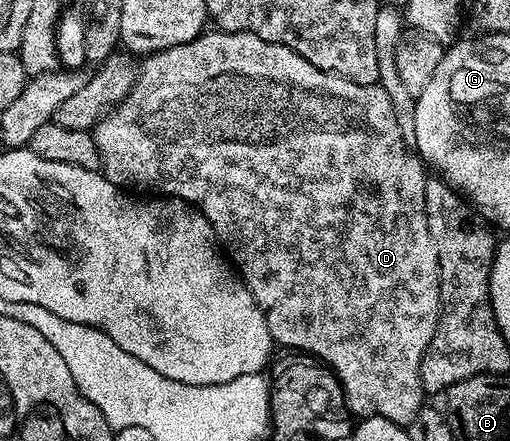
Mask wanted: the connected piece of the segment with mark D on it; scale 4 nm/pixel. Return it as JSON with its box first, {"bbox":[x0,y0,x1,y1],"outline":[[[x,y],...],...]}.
{"bbox":[94,32,440,424],"outline":[[[205,32],[199,38],[195,38],[193,42],[178,44],[174,48],[166,48],[157,54],[147,55],[139,63],[136,83],[132,85],[131,92],[96,123],[94,137],[96,139],[96,147],[100,153],[102,173],[115,186],[131,188],[136,192],[151,192],[156,196],[180,198],[184,202],[192,203],[196,209],[204,213],[206,220],[210,220],[210,224],[214,228],[217,242],[226,251],[231,265],[235,267],[240,277],[244,279],[245,284],[248,286],[248,291],[252,293],[254,300],[258,304],[258,308],[264,314],[266,328],[270,328],[270,336],[277,347],[289,346],[287,348],[289,351],[310,354],[313,358],[319,358],[325,366],[332,367],[332,371],[336,374],[336,379],[340,382],[340,387],[344,389],[344,399],[349,411],[353,415],[359,416],[361,419],[385,418],[397,424],[412,422],[414,416],[426,402],[426,391],[420,379],[420,365],[422,364],[422,356],[434,336],[436,325],[440,319],[440,261],[438,260],[438,248],[430,236],[430,228],[426,220],[426,184],[430,177],[429,171],[426,169],[424,163],[420,161],[420,155],[413,152],[410,149],[409,143],[404,141],[403,134],[399,128],[398,118],[395,115],[394,104],[391,103],[390,96],[387,95],[386,91],[379,84],[375,86],[354,84],[342,76],[332,74],[329,70],[314,68],[314,64],[310,64],[310,60],[298,56],[298,52],[294,52],[282,44],[274,44],[273,42],[262,40],[256,34]]]}

